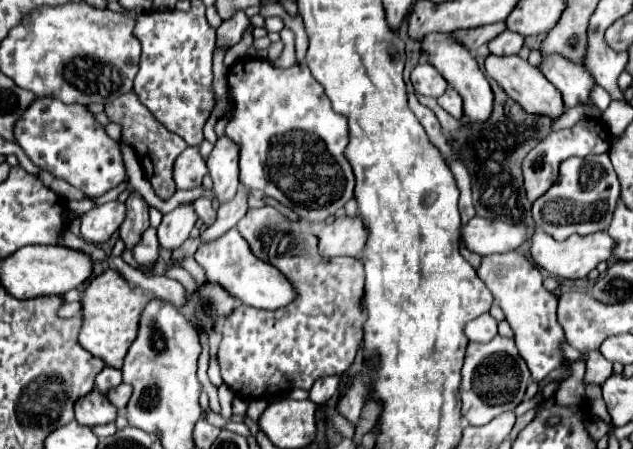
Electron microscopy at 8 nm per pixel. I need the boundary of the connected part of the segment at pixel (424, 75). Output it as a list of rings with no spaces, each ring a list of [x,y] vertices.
[[[419,63],[411,71],[411,83],[417,93],[427,97],[441,97],[447,89],[447,81],[443,79],[443,75],[429,63]]]

